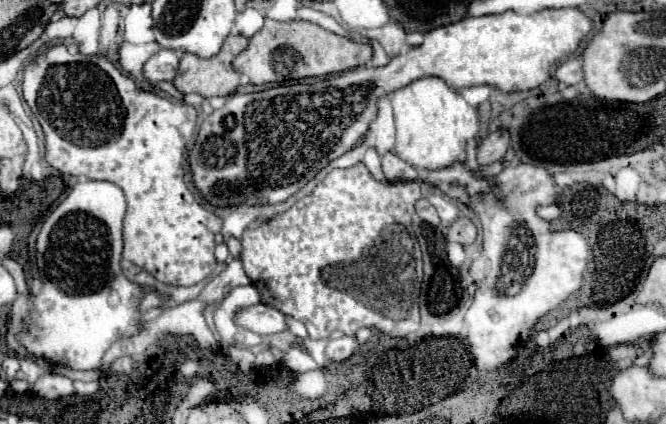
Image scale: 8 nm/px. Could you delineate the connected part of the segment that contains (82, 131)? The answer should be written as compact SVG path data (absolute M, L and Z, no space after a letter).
M75 44L53 46L39 54L23 78L23 96L45 132L47 162L61 174L107 180L117 184L127 198L123 222L123 258L153 274L159 282L173 286L193 286L215 268L215 236L221 218L195 200L191 186L185 184L185 152L195 138L197 112L193 106L173 102L153 92L143 92L135 82L121 74L105 56L85 56Z

